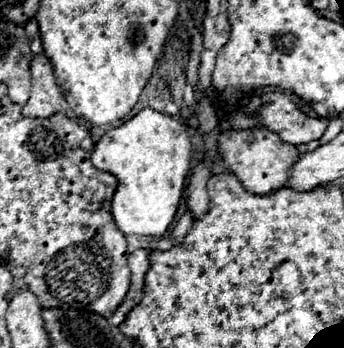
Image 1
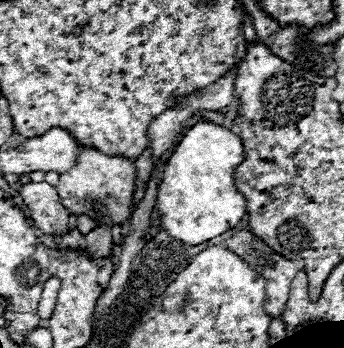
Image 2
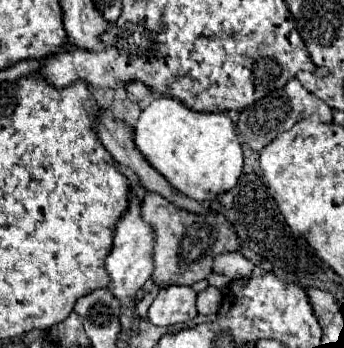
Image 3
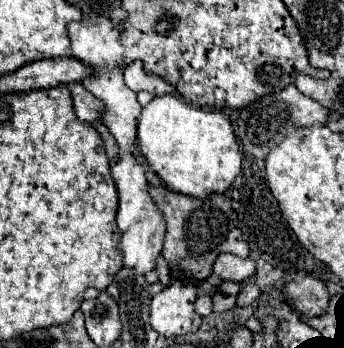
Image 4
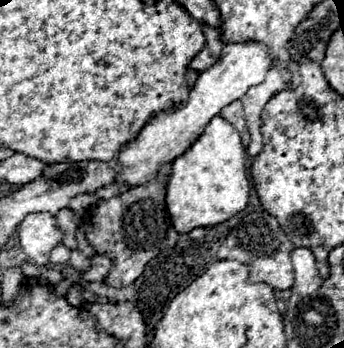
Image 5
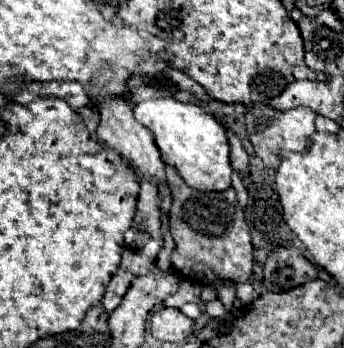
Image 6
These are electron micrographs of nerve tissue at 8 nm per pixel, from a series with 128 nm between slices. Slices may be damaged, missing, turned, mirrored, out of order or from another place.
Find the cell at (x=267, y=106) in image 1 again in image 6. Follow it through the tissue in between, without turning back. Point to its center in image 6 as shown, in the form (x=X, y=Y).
(x=168, y=325)

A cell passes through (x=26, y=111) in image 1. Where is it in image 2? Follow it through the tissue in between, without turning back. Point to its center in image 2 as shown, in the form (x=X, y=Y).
(x=278, y=273)

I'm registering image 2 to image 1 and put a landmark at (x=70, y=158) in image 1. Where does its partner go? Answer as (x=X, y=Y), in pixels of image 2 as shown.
(x=269, y=210)

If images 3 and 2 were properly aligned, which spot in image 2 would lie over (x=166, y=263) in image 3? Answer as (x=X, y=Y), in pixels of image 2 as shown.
(x=84, y=190)

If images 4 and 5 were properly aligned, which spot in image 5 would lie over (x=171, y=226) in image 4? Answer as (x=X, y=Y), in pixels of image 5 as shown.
(x=124, y=194)

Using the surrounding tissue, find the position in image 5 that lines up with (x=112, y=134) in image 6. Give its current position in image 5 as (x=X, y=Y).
(x=184, y=103)

